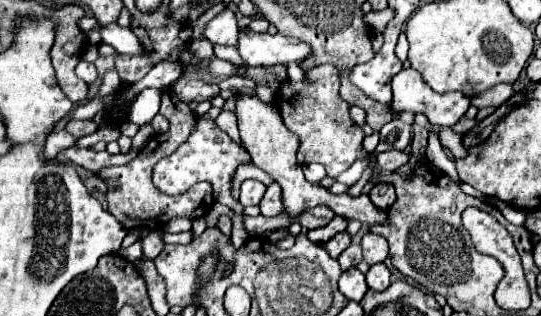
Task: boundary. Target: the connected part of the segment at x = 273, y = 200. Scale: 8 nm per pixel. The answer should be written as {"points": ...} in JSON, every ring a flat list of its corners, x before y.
{"points":[[278,184,268,186,262,202,260,202,260,214,264,216,278,216,284,210,282,204,282,188]]}

